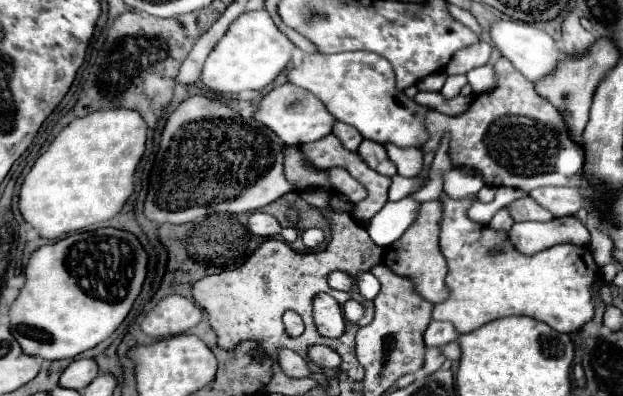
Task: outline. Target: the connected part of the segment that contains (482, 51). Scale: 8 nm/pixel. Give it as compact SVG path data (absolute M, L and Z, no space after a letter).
M477 42L457 54L453 54L449 66L445 68L447 74L467 74L473 68L479 68L483 64L487 64L491 54L491 44L487 42Z

